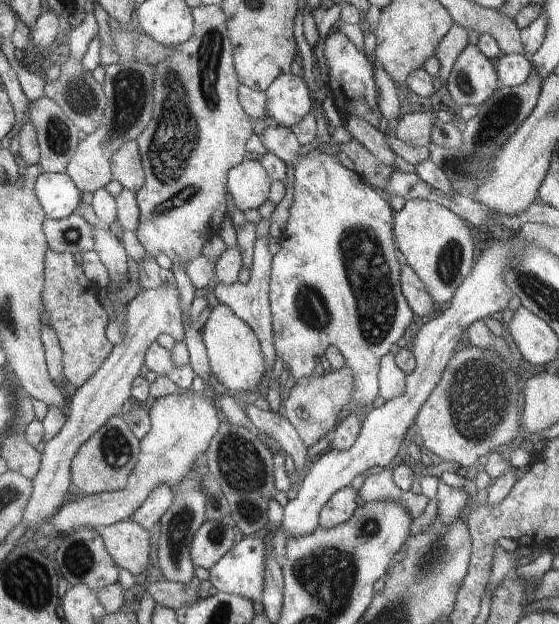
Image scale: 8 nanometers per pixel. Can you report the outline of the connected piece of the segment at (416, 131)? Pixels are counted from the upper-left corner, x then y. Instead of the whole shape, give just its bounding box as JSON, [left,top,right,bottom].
[392,112,436,147]

